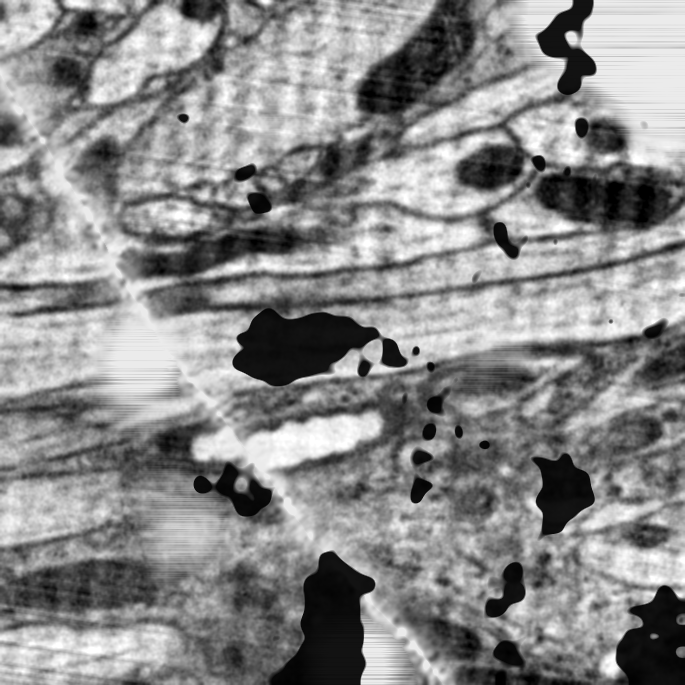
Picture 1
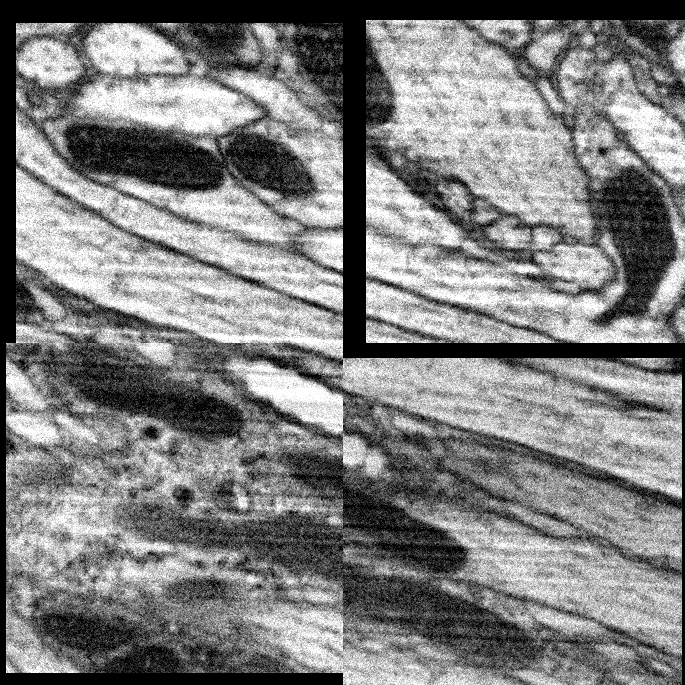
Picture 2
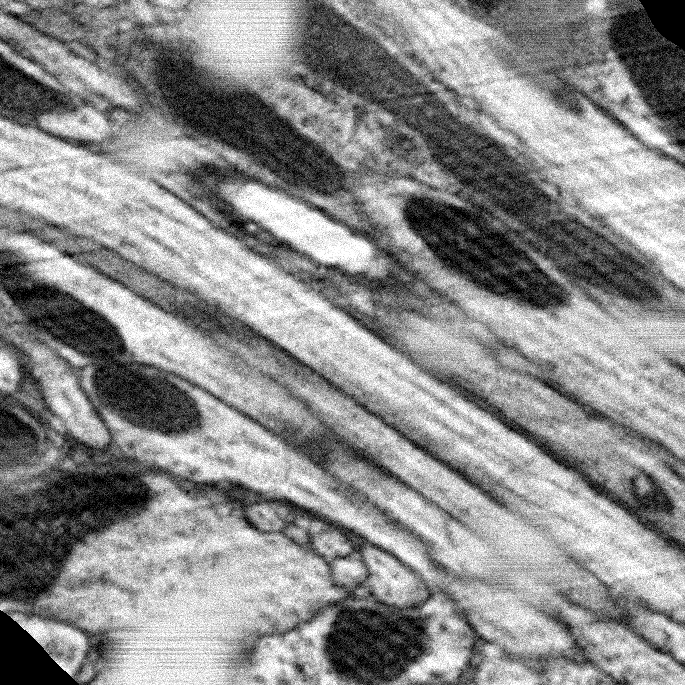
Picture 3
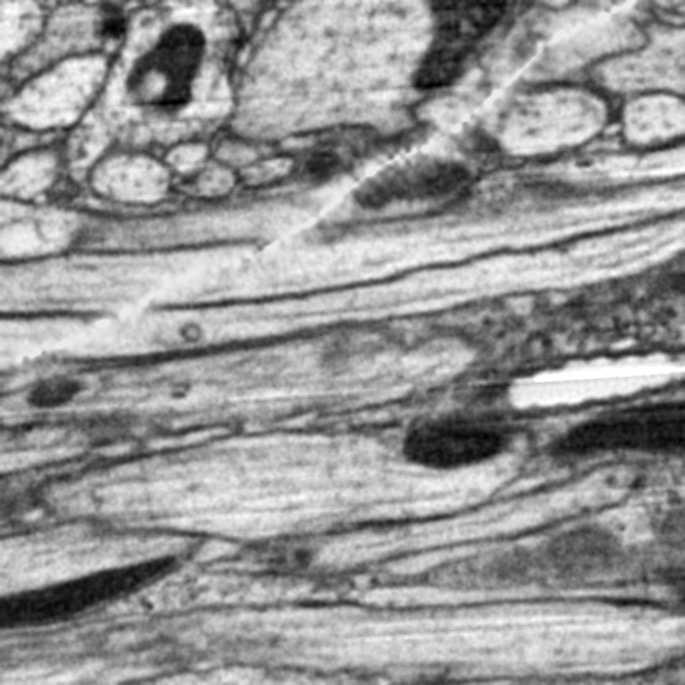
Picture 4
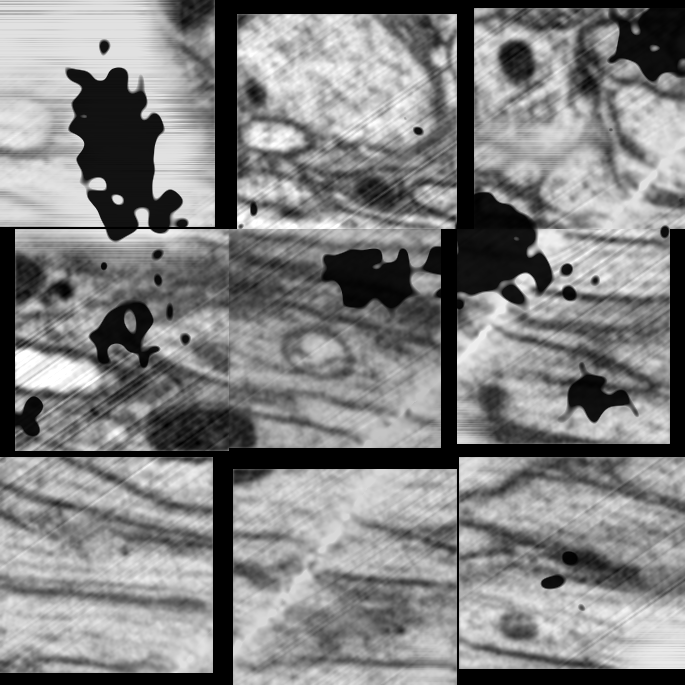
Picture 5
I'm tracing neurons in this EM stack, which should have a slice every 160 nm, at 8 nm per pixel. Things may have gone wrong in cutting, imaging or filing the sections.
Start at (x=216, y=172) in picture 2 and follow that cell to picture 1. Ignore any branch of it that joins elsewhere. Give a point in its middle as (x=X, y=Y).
(x=558, y=202)

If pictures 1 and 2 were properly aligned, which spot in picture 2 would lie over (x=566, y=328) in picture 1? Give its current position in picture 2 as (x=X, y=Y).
(x=148, y=299)

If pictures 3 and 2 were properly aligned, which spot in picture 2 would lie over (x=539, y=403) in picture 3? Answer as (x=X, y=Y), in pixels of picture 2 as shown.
(x=506, y=478)

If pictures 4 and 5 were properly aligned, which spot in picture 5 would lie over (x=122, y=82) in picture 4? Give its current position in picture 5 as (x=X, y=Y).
(x=580, y=102)

